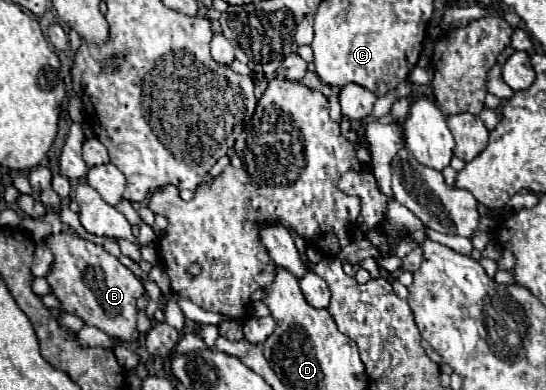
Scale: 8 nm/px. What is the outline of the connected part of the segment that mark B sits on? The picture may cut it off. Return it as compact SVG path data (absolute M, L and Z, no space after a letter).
M70 230L58 236L50 234L46 238L46 244L50 244L56 256L46 280L62 302L62 310L78 314L88 326L96 326L120 342L136 340L136 300L144 296L142 280L136 278L130 268L108 254L102 246L92 244Z

